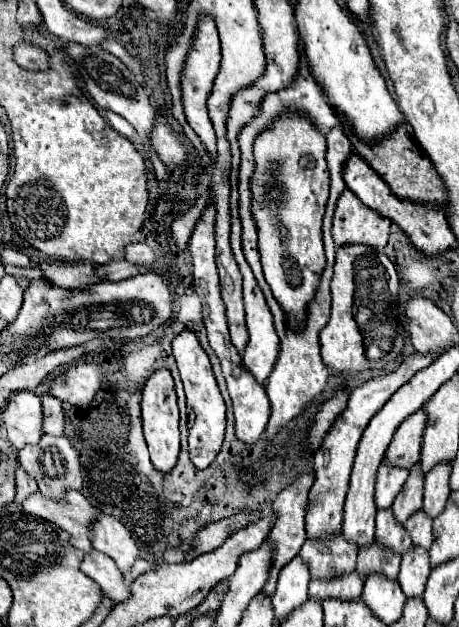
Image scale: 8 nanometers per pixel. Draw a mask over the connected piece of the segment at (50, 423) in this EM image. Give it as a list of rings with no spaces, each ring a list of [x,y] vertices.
[[[46,395],[42,397],[42,409],[44,409],[44,423],[42,429],[48,435],[62,435],[64,431],[64,411],[62,411],[62,401]]]

